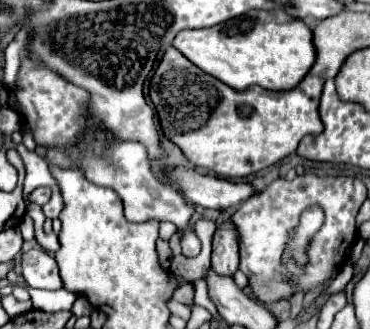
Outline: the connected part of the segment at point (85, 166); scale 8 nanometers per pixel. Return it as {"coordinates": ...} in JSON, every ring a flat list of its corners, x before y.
{"coordinates":[[111,143,111,149,107,151,105,157,97,159,91,153,85,153,79,167,85,171,87,179,91,179,97,185,103,187,113,187,119,197,123,199,125,205,125,217,129,221,147,221,147,219,157,219,157,221,171,221,177,225,177,229,183,229,183,255,185,257,195,257,195,253,201,251,201,243,197,239,197,235,189,229,189,217,193,215,193,207,187,205,181,195,177,195,173,189,165,187,159,183,159,179,153,173,153,167,147,159,147,151,141,143]]}

